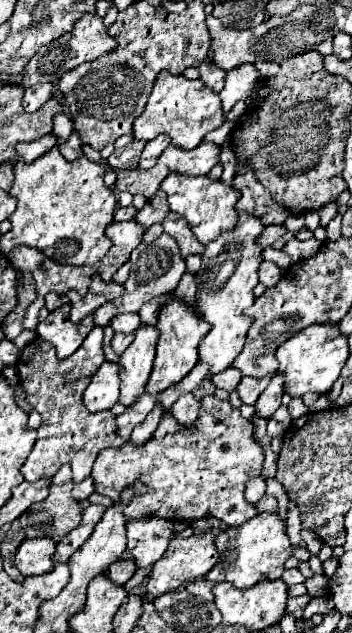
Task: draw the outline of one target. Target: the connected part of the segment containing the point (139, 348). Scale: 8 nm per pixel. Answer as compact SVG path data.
M140 325L134 333L132 345L122 353L120 357L120 399L124 407L130 407L138 401L140 395L144 395L144 387L148 383L152 361L156 353L156 341L158 331L156 327Z

